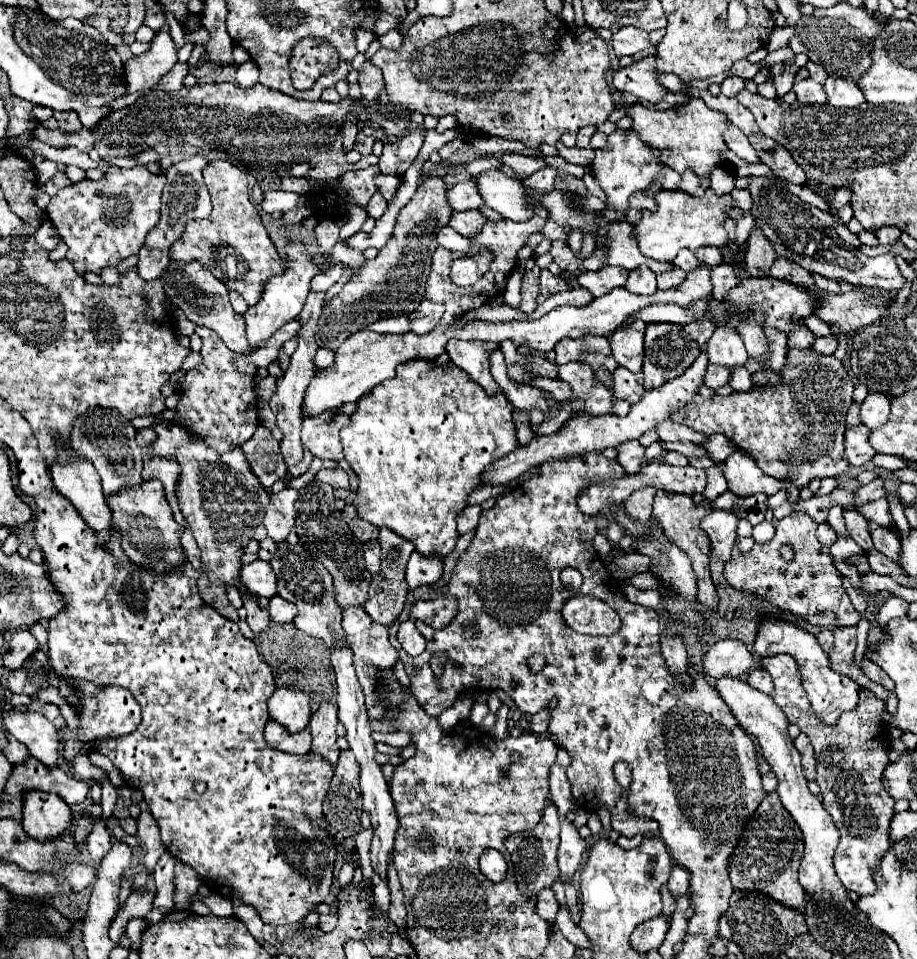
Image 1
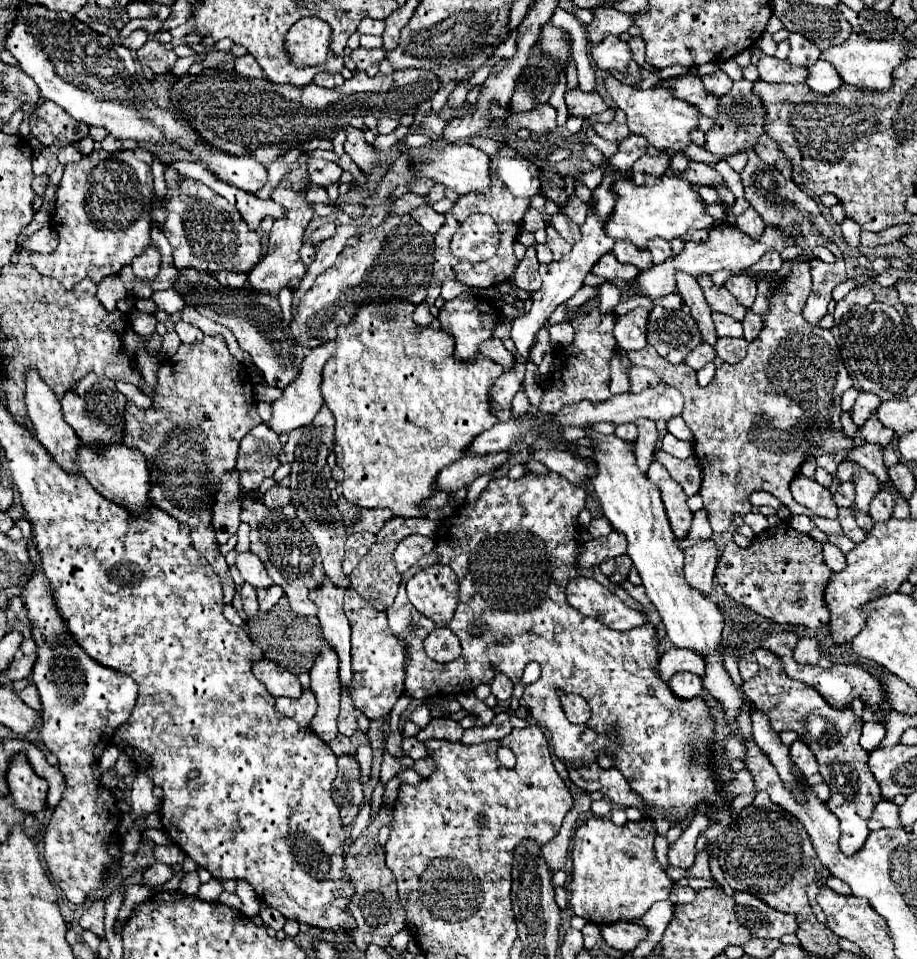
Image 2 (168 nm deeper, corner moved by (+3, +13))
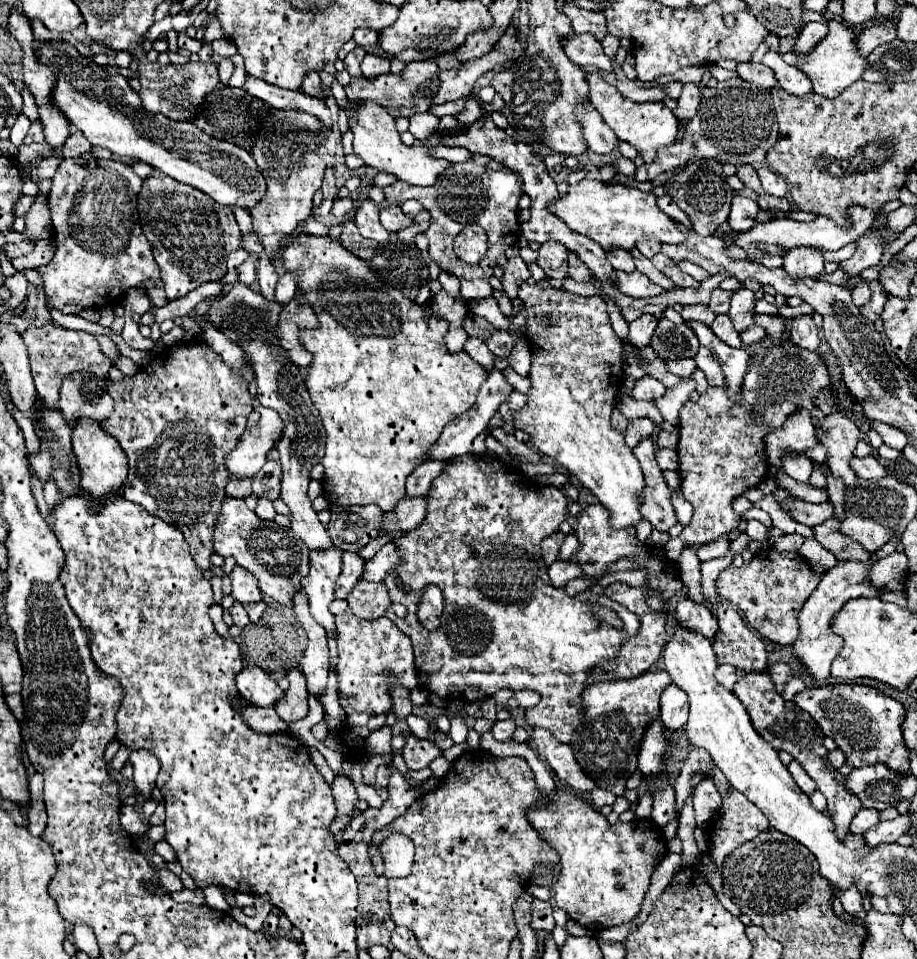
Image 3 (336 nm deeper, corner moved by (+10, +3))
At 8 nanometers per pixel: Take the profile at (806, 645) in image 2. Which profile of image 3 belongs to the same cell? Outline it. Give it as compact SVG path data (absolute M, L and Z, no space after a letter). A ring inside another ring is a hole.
M776 662L772 664L772 670L768 670L768 674L772 676L772 682L776 686L776 690L782 694L782 686L786 686L794 676L792 676L792 666L786 662Z

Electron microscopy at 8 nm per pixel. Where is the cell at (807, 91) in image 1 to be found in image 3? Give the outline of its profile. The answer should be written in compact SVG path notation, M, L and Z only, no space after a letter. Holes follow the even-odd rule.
M744 62L744 64L738 64L736 68L738 76L746 82L752 82L760 88L766 88L766 90L772 90L778 86L778 82L774 82L774 72L764 66L764 64L752 64L752 62Z

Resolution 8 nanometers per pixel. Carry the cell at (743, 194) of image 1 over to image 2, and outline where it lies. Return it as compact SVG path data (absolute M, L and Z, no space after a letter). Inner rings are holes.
M691 162L683 172L675 172L671 166L665 170L665 176L679 176L685 180L691 180L691 184L721 184L723 178L709 166L703 162Z

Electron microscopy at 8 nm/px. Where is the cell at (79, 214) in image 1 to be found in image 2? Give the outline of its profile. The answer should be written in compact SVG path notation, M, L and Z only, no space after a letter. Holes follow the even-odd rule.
M95 150L89 156L83 156L79 162L65 164L63 178L57 186L57 202L55 202L55 218L53 228L59 236L59 246L51 254L31 254L31 264L43 274L57 278L67 290L71 290L83 278L91 278L99 284L105 276L119 274L123 266L129 266L133 258L143 254L151 240L151 200L155 196L153 176L151 176L153 156L143 150L117 150L105 152Z

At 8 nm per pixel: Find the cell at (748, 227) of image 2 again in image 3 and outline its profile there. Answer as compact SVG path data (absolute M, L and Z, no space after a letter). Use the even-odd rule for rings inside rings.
M736 196L732 200L732 208L730 208L730 216L728 216L728 224L730 228L740 234L746 230L752 230L756 224L756 216L758 216L758 204L750 198L742 198Z

